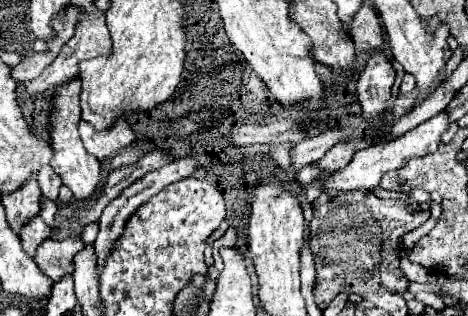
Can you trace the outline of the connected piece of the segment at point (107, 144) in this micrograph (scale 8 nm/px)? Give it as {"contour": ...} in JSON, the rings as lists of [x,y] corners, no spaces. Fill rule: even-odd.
{"contour":[[[82,120],[80,138],[84,142],[84,148],[98,160],[112,158],[112,156],[120,154],[124,148],[128,148],[130,144],[138,142],[138,136],[132,132],[128,122],[116,124],[116,128],[112,128],[112,132],[96,132],[90,124],[84,124],[84,120]]]}

